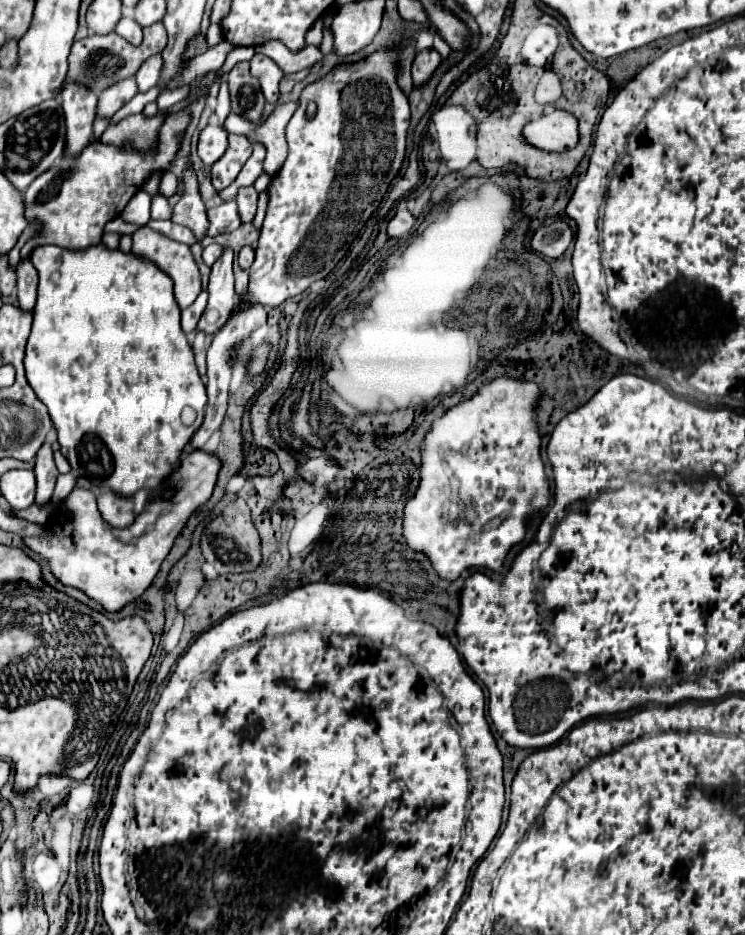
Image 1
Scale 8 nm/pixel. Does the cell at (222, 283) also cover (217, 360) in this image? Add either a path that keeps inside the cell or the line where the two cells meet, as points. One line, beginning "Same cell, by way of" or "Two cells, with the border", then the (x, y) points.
Two cells, with the border (214, 335), (227, 322), (227, 319), (231, 316), (231, 313), (233, 313), (233, 311), (236, 309)

